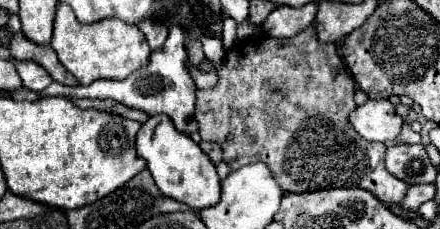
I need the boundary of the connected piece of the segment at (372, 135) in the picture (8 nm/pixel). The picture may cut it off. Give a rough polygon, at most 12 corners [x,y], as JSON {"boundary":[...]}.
{"boundary":[[367,100],[349,122],[369,142],[405,124],[389,100]]}

